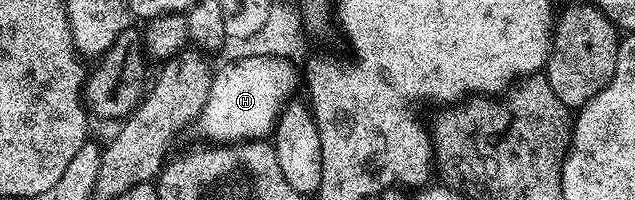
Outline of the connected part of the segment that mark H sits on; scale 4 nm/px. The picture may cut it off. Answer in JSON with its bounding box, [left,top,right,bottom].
[199,57,297,143]

